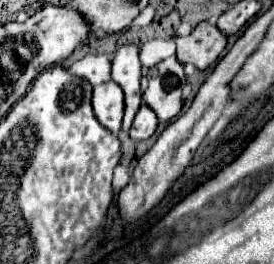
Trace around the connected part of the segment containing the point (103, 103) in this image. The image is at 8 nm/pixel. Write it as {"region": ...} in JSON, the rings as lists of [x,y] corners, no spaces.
{"region":[[[115,81],[101,83],[93,89],[95,117],[111,133],[119,133],[123,119],[123,89]]]}

